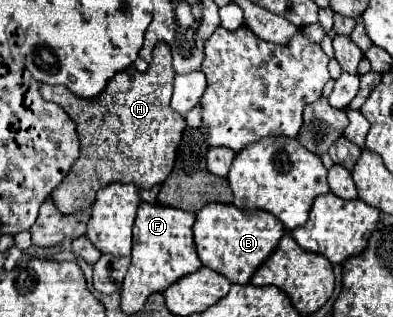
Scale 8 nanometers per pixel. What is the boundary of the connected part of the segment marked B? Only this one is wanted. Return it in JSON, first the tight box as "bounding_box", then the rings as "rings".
{"bounding_box":[194,202,284,284],"rings":[[[218,202],[206,204],[196,214],[196,222],[194,222],[194,242],[196,242],[202,264],[206,268],[212,268],[214,272],[220,272],[232,284],[248,284],[254,270],[276,250],[282,234],[284,234],[284,226],[276,216],[268,214],[266,210],[240,210],[234,204],[218,204]]]}

